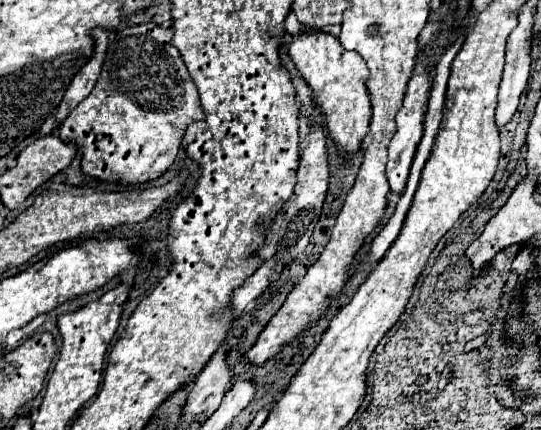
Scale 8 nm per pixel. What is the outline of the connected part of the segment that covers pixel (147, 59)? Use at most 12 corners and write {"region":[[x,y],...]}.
{"region":[[144,23],[110,33],[92,93],[60,131],[82,171],[164,175],[204,119],[194,81]]}

